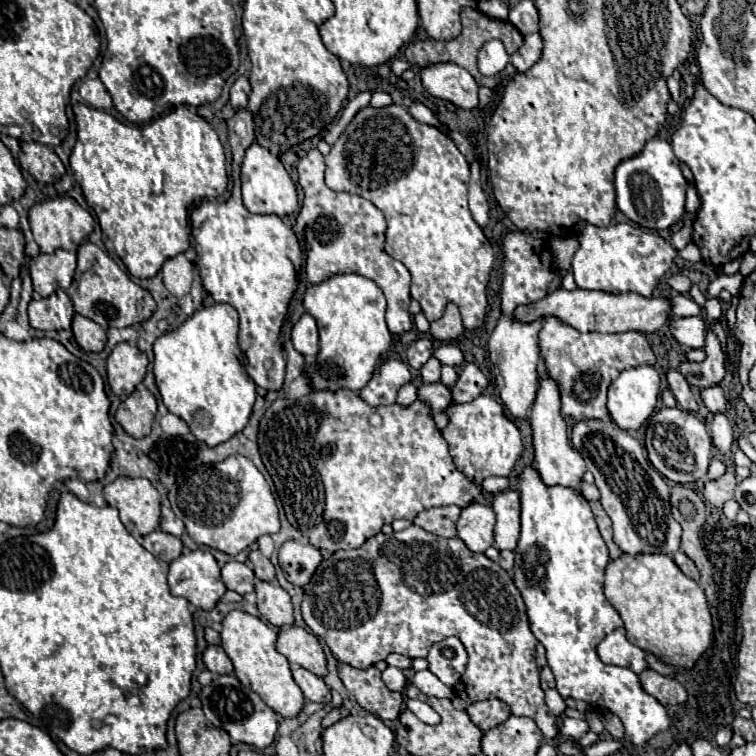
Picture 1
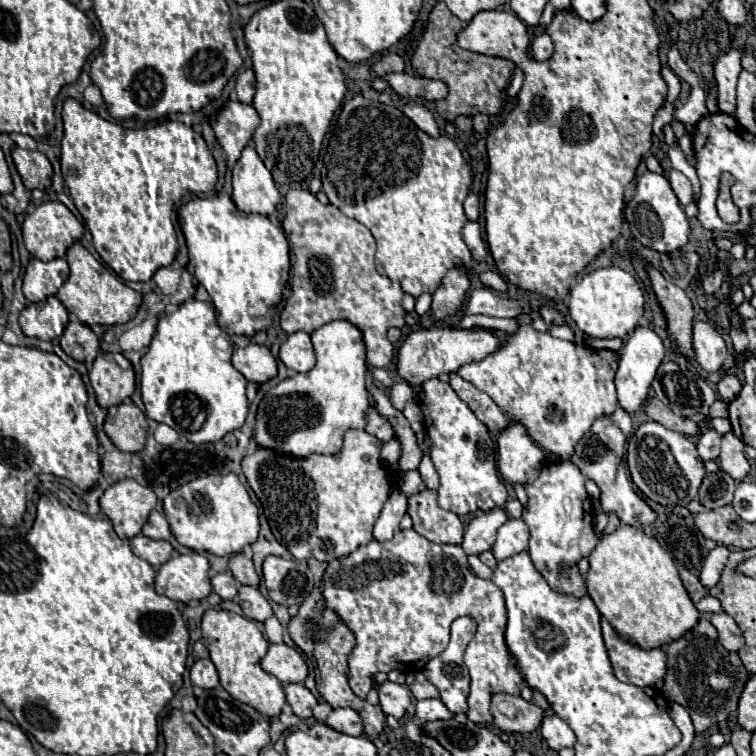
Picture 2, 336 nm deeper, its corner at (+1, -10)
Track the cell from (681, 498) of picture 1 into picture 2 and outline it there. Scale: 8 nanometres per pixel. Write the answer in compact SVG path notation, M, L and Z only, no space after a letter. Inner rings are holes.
M725 612L709 614L709 622L715 626L715 630L719 634L719 642L723 644L725 650L737 652L739 648L743 648L743 634L739 632L735 620L729 614L725 614Z

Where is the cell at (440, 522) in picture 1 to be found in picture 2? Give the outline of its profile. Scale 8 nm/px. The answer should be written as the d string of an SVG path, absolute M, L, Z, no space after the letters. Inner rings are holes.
M421 490L409 496L407 512L413 520L413 530L437 544L461 544L463 522L457 514L443 510L437 502L437 490Z

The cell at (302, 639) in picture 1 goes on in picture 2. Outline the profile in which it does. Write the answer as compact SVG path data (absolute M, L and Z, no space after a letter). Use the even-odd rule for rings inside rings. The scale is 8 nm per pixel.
M269 644L269 650L261 660L261 668L283 684L303 682L309 674L303 656L287 644Z

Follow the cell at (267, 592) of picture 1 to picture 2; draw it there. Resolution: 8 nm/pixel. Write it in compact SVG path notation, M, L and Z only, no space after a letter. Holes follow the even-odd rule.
M253 586L239 588L239 606L243 608L243 614L251 620L265 622L267 618L273 616L273 610L267 598L259 592L259 588L253 588Z

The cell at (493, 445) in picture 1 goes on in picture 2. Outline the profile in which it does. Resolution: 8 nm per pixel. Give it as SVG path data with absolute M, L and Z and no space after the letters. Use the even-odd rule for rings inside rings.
M439 378L423 382L421 410L425 416L425 430L431 438L431 460L439 474L439 506L457 516L469 516L475 514L475 510L489 512L493 508L503 508L507 502L507 488L497 472L495 446L487 426L477 420L451 384Z

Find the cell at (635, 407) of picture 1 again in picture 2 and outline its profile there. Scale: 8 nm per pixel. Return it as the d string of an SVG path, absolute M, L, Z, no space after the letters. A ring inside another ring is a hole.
M635 328L635 332L629 336L629 340L625 342L623 350L621 350L621 362L619 362L619 370L615 374L615 388L617 388L617 400L619 400L619 406L629 412L629 414L635 414L643 402L647 400L647 394L649 394L649 388L651 388L651 382L655 378L655 372L661 364L665 356L665 348L663 348L663 342L661 338L649 330L649 328Z

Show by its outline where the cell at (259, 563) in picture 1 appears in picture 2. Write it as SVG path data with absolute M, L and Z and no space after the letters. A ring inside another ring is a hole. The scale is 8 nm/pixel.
M235 554L231 560L229 560L229 570L233 572L235 580L239 584L247 584L247 586L253 586L257 588L259 586L259 574L255 572L255 566L253 566L253 560L245 558L243 554Z

